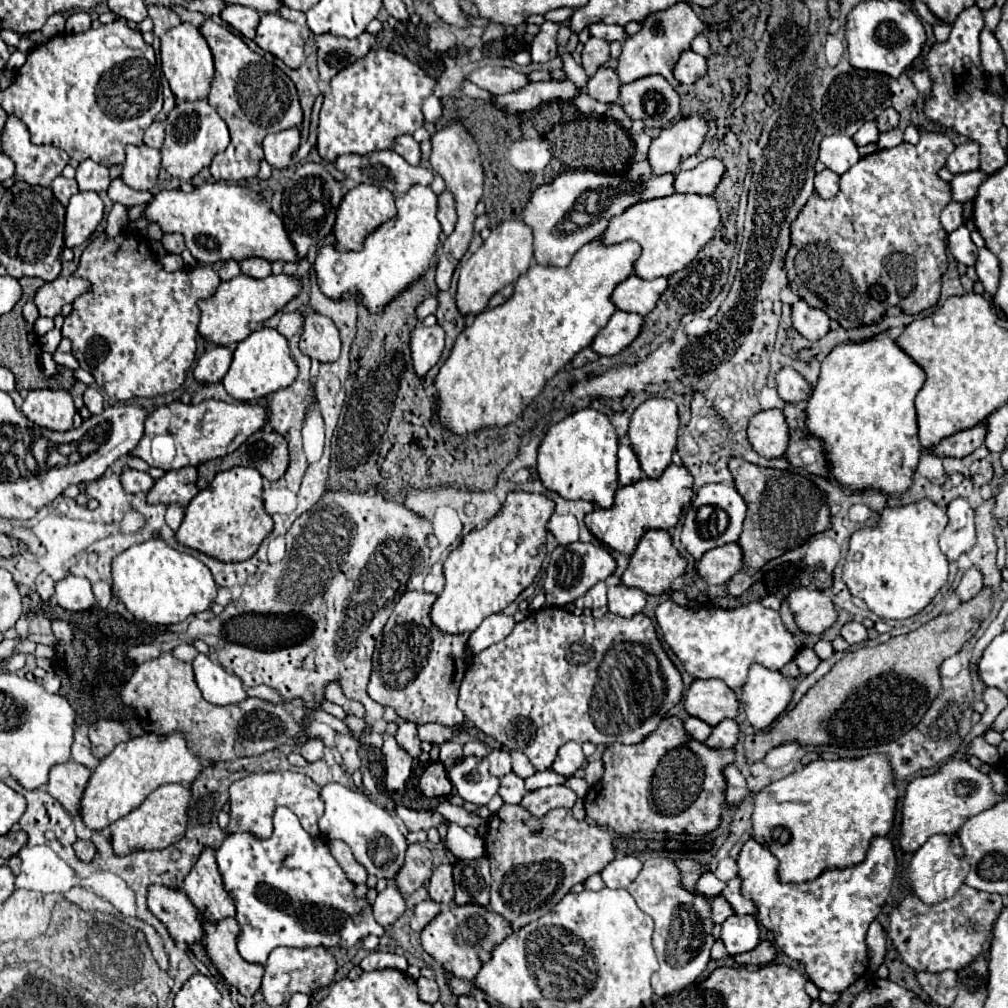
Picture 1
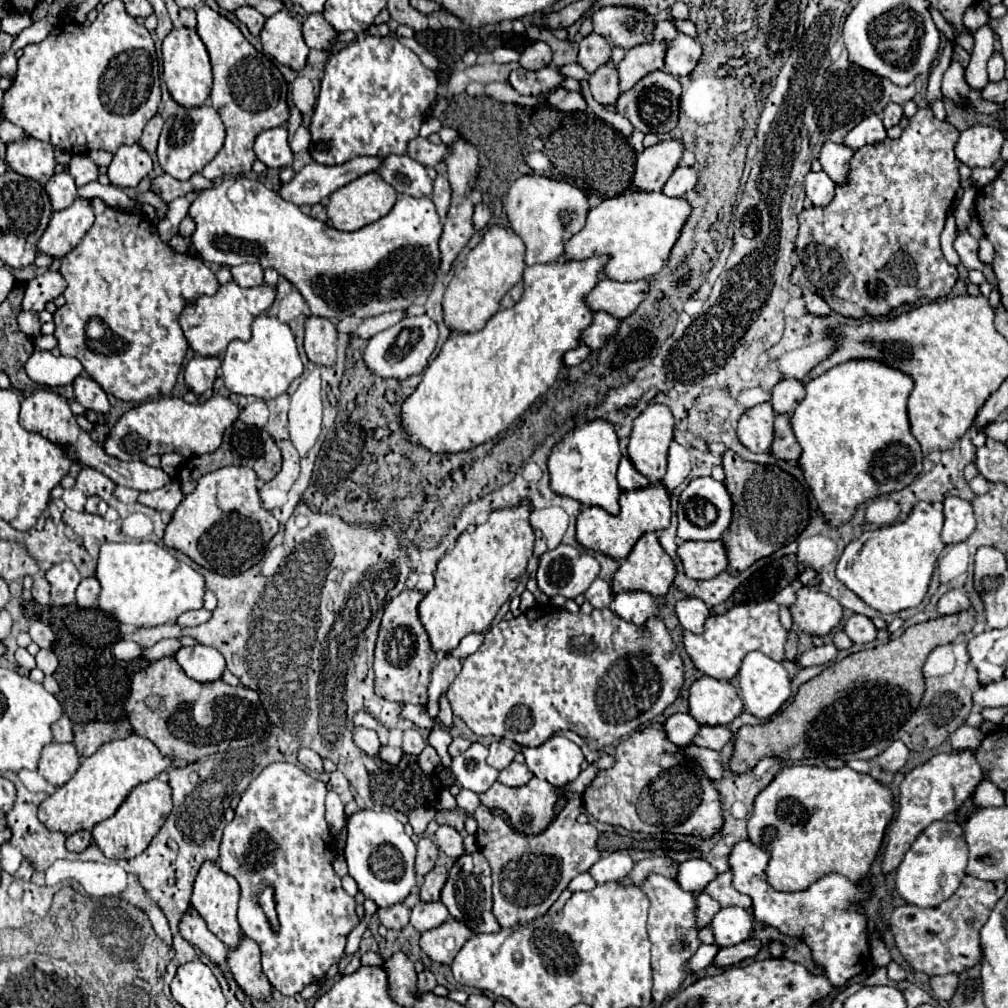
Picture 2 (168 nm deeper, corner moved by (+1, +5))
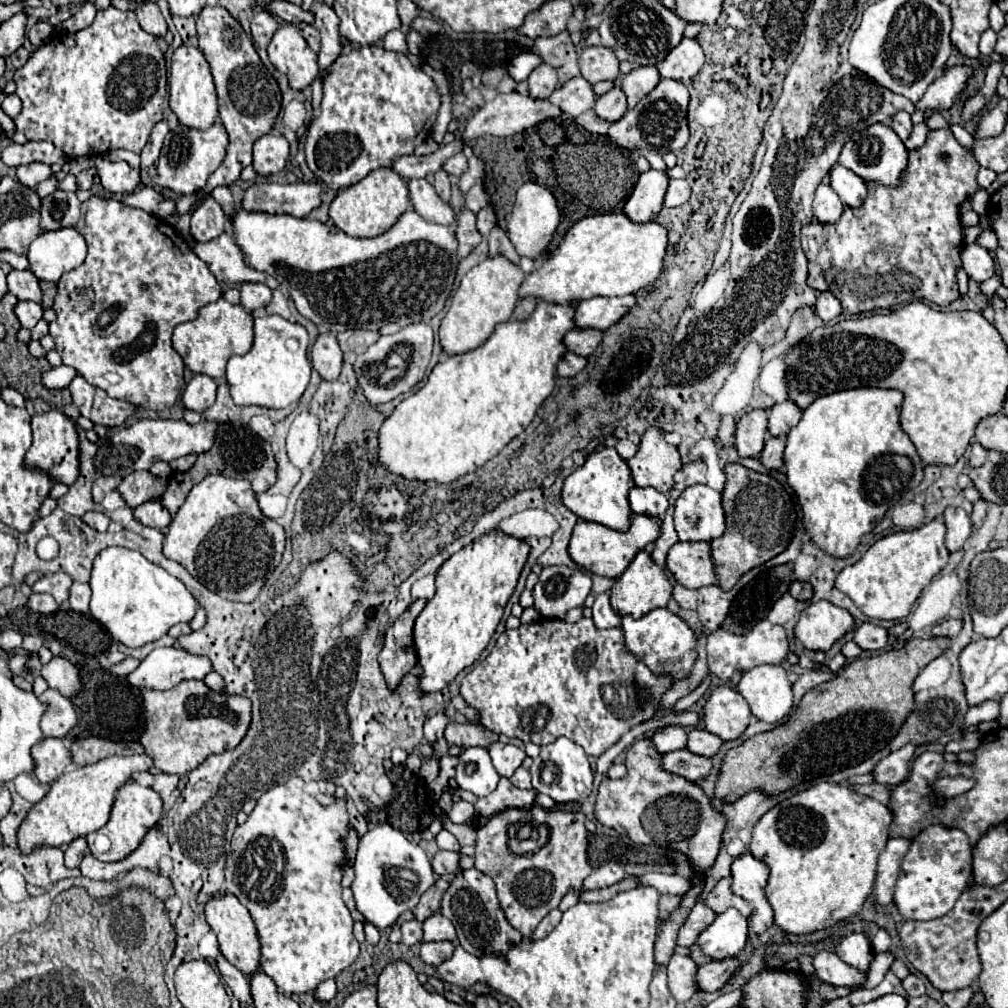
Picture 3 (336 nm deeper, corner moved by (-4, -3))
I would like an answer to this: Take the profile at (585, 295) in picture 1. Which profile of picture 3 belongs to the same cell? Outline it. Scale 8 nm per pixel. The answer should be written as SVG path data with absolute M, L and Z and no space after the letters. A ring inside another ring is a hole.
M541 297L535 303L537 307L529 319L499 323L481 347L461 355L449 355L443 363L437 363L425 385L395 407L379 431L379 461L383 467L405 479L451 483L483 467L513 437L529 427L537 409L555 387L557 363L567 353L563 339L575 327L573 315L577 309L575 303L557 305Z

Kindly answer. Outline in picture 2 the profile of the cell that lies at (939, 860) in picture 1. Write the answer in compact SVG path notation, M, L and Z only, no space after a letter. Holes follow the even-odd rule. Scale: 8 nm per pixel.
M952 819L934 821L918 835L918 839L912 843L902 863L898 865L896 891L910 905L916 905L922 909L936 907L958 889L962 877L966 875L964 873L966 863L968 863L968 845L966 845L962 827Z

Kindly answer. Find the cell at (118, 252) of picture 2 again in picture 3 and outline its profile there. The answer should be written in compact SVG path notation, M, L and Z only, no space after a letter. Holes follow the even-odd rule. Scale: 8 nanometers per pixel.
M91 197L81 203L81 219L77 229L87 241L87 257L73 271L65 273L57 283L55 311L57 319L49 325L49 335L55 339L55 351L65 365L77 369L85 381L107 391L109 397L129 401L141 409L163 411L175 405L183 391L185 363L173 349L171 333L175 325L197 317L199 307L213 303L221 297L221 287L207 263L201 261L185 243L181 233L173 225L157 219L141 209L127 207L119 201L101 201ZM93 289L93 305L89 311L79 313L71 305L71 295Z

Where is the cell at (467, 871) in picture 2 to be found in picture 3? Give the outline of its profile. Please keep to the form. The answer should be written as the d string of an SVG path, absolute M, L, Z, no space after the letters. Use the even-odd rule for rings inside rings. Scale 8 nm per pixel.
M475 867L459 871L455 875L455 879L443 895L441 913L455 925L459 945L477 957L483 953L505 953L511 945L517 945L523 939L521 933L507 923L501 911L501 905L495 895L495 881Z

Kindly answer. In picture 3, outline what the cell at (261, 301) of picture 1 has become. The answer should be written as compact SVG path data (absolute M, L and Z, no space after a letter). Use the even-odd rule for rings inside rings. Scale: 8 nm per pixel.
M223 297L199 309L197 317L185 321L173 331L173 347L183 357L185 367L213 379L225 377L225 365L231 355L245 355L253 347L253 313L243 305L231 305Z

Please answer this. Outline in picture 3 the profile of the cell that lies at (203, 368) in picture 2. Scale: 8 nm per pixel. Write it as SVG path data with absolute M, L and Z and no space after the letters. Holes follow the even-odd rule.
M193 375L193 379L187 383L183 391L183 403L191 411L203 413L215 403L215 393L217 393L217 383L209 375Z

